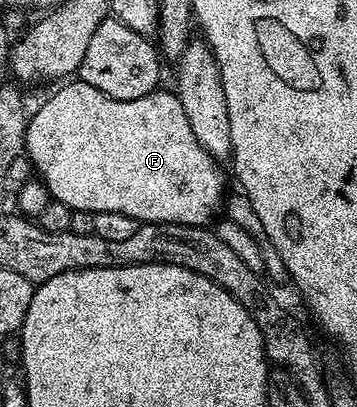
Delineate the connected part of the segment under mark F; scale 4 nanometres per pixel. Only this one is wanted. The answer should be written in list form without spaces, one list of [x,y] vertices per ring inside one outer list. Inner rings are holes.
[[[80,79],[59,87],[63,86],[36,112],[34,109],[27,121],[25,156],[40,172],[51,200],[59,200],[76,212],[117,210],[117,214],[129,214],[145,224],[212,223],[211,215],[223,200],[222,167],[197,142],[174,91],[156,90],[136,100],[114,100]]]

